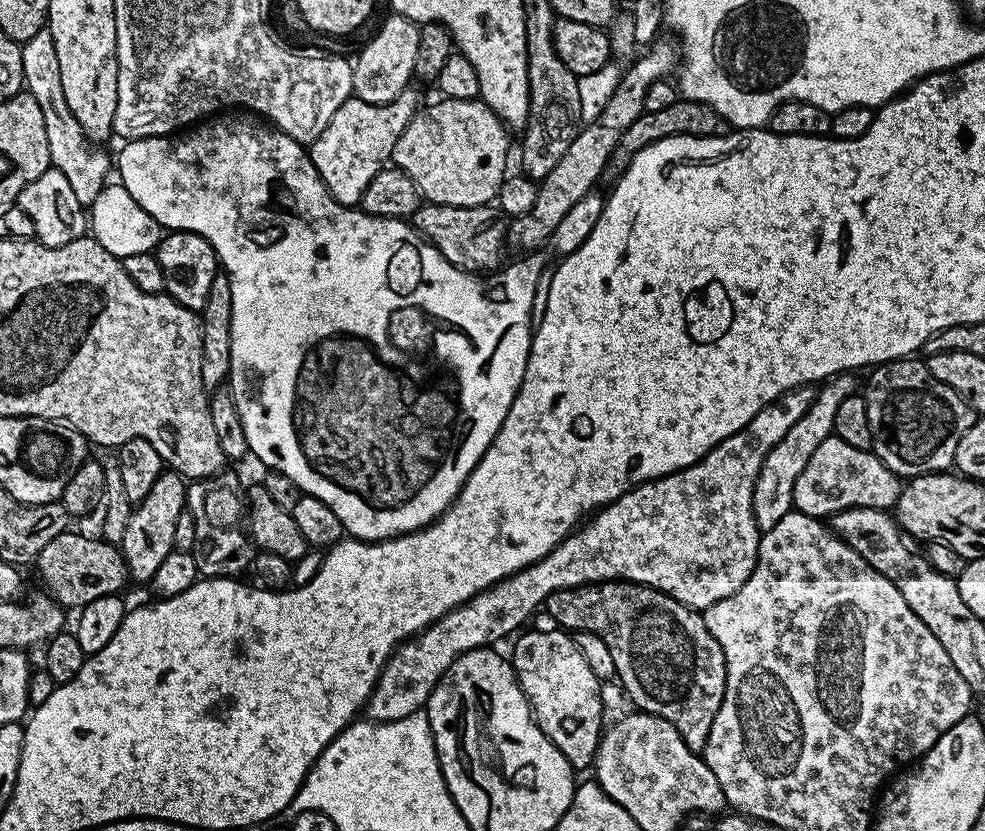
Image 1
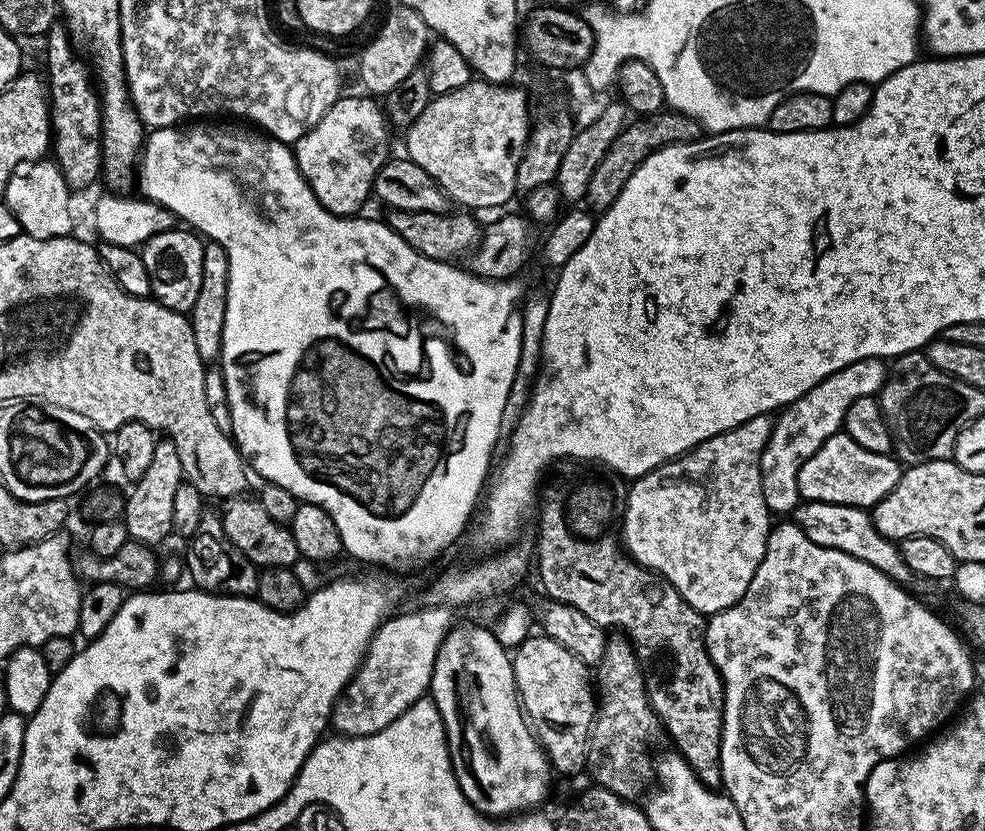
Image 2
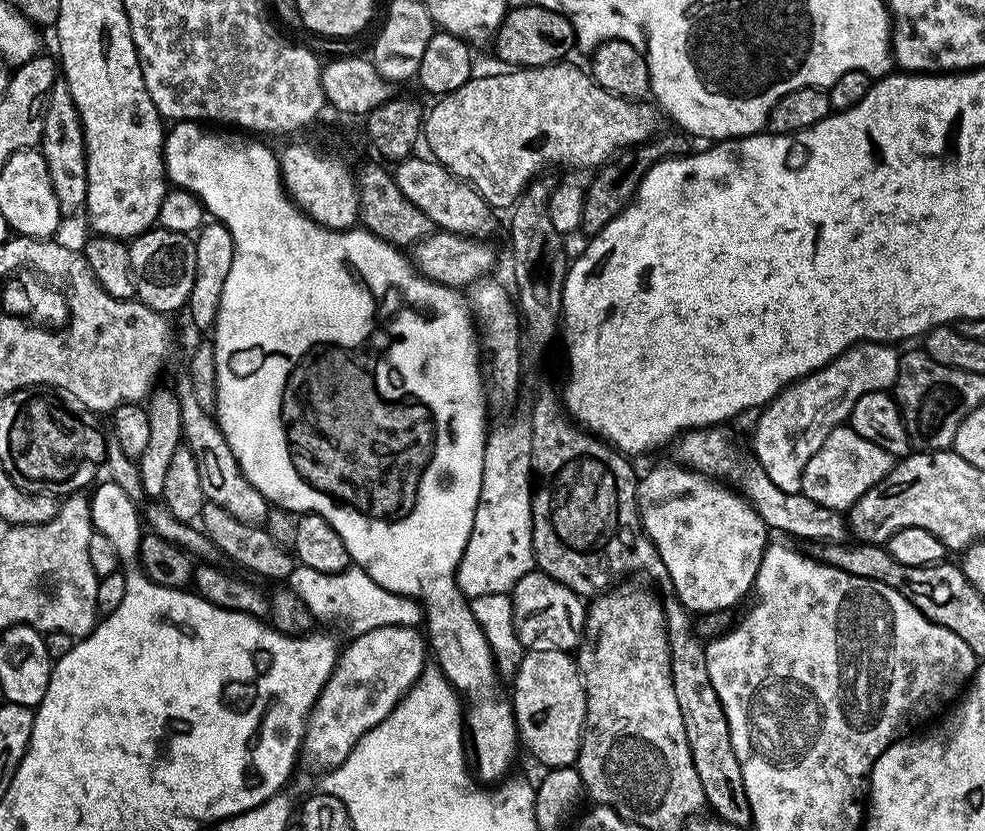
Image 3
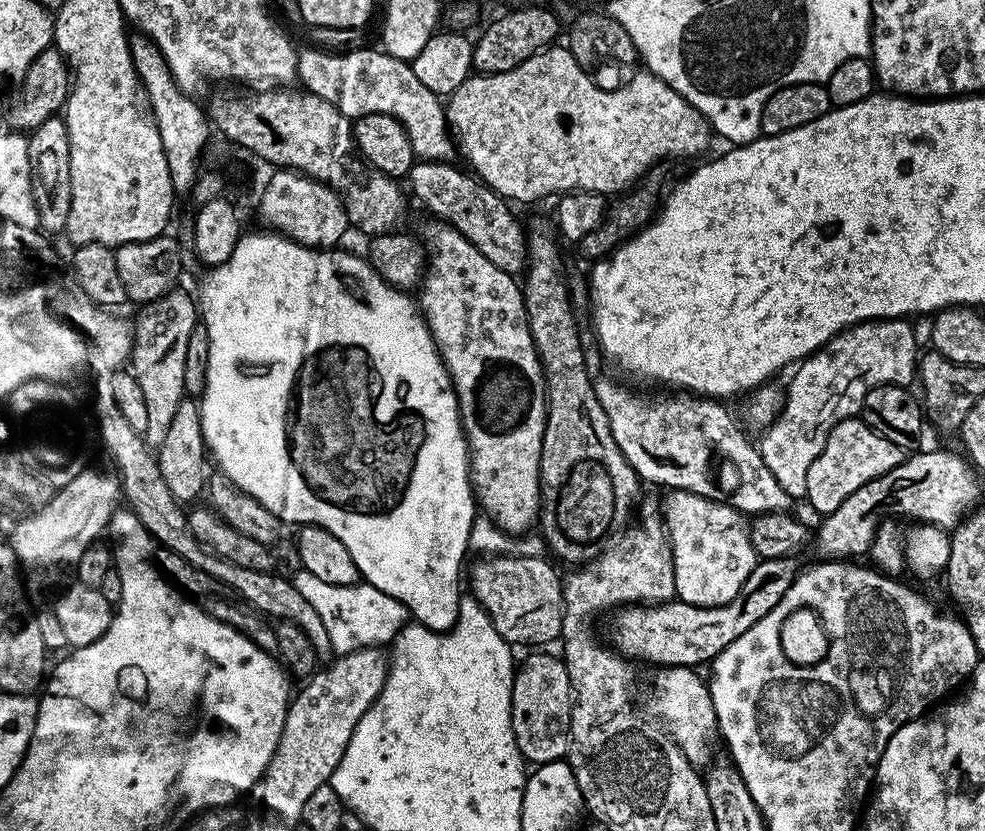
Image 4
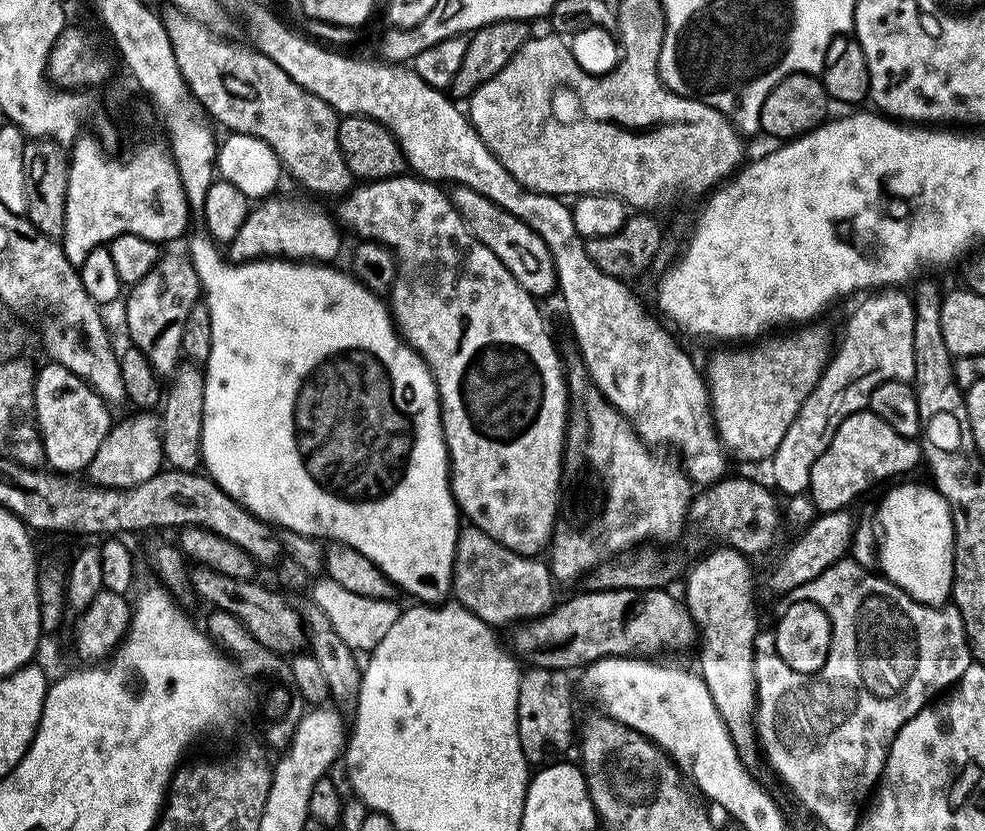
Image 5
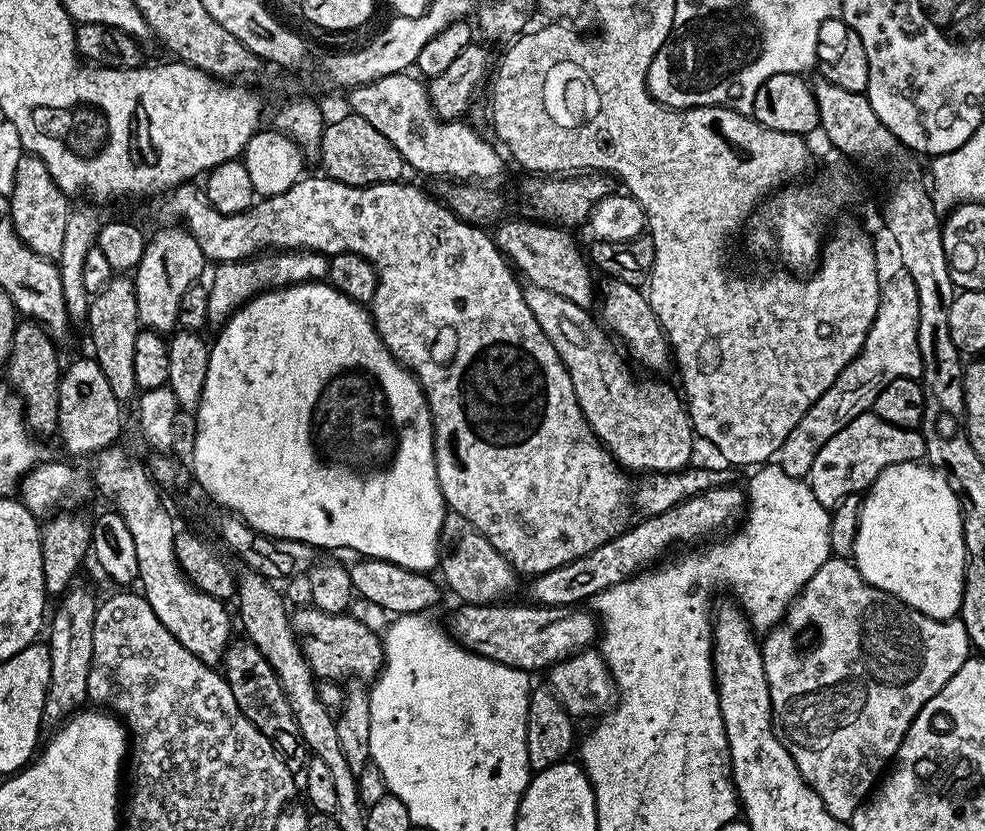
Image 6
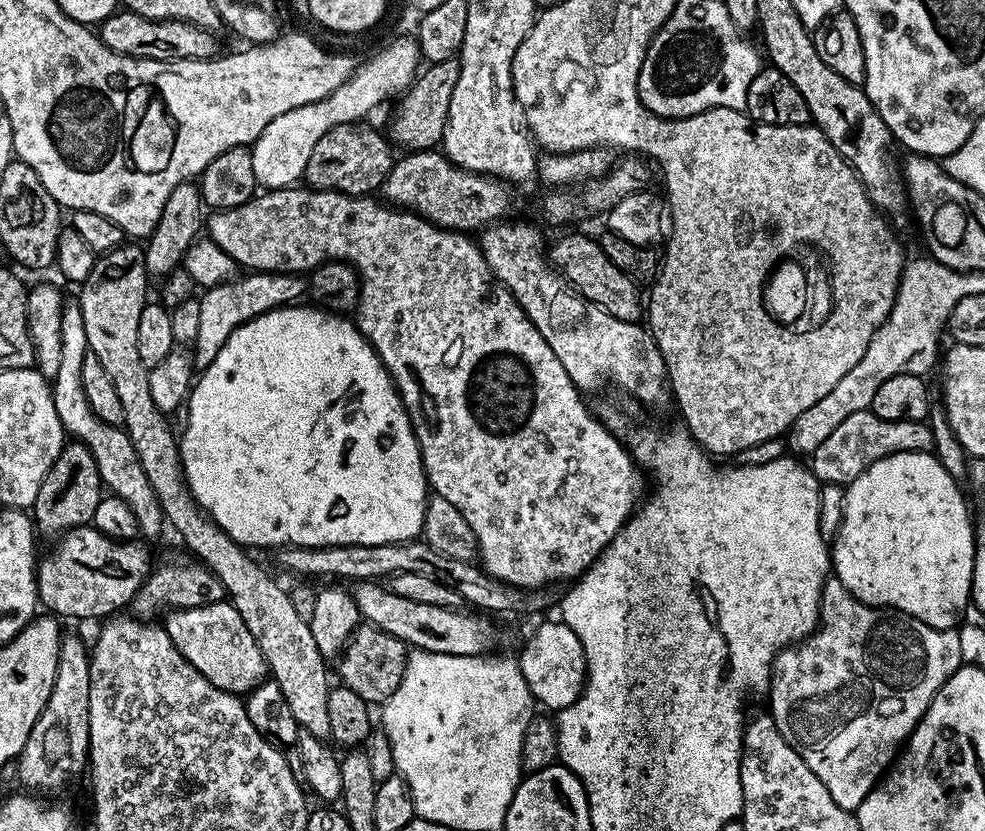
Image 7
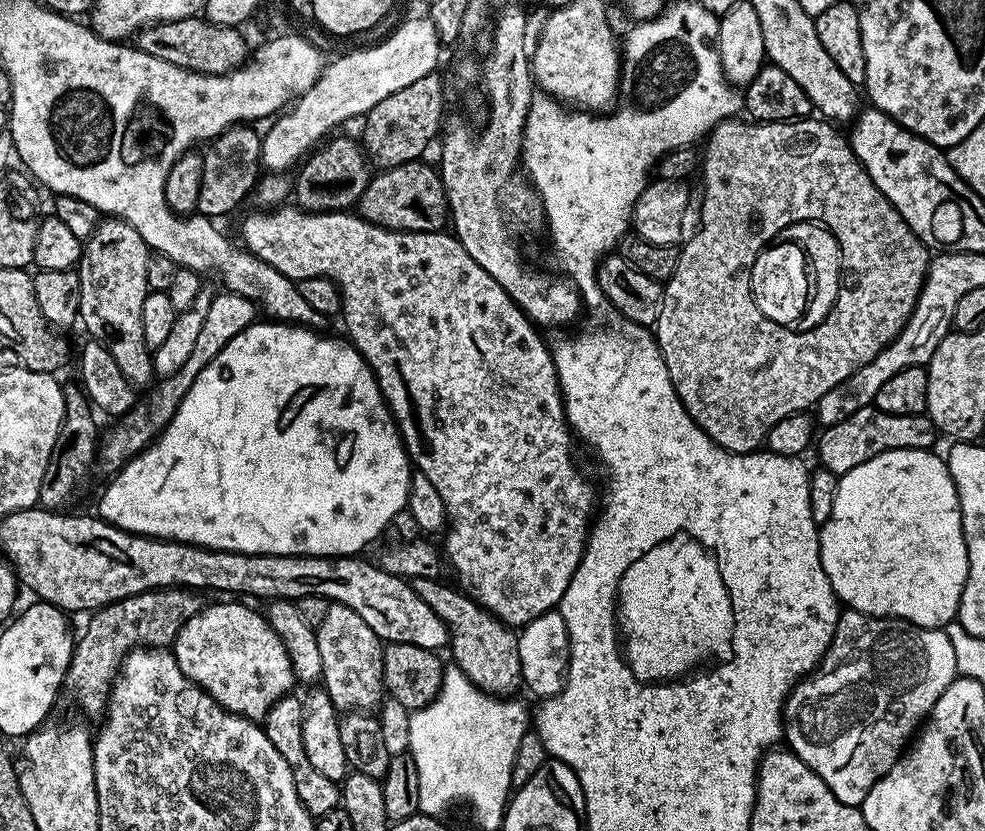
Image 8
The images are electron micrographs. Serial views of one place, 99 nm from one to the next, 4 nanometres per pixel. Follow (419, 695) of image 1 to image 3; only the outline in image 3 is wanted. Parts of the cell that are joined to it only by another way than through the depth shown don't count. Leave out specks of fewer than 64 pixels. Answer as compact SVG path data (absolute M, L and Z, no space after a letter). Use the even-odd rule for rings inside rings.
M667 462L668 464L660 464L657 468L652 468L648 473L643 473L642 479L638 484L638 495L640 497L640 522L642 531L645 536L651 540L652 545L656 548L656 553L660 555L660 561L666 566L668 578L671 587L676 587L675 599L685 606L693 606L692 604L712 604L717 609L727 609L727 604L736 604L744 595L753 591L756 575L758 574L758 566L764 557L764 549L770 543L770 529L764 520L758 515L751 504L740 495L739 492L733 490L727 483L721 482L713 477L706 476L702 472L696 472L693 468L685 468L682 464L675 462ZM382 626L353 636L336 657L330 678L318 694L304 725L304 742L299 759L312 768L331 770L348 757L350 750L416 685L426 667L426 640L415 627Z

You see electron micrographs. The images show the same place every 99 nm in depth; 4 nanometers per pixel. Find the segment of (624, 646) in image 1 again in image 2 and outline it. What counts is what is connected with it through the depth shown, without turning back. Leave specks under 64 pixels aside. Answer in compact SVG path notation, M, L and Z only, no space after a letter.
M611 479L572 480L565 488L543 493L538 504L540 529L536 532L536 568L540 571L540 584L549 596L549 601L578 609L599 628L622 630L636 650L636 658L640 661L644 673L648 701L656 711L656 719L662 725L663 731L665 728L672 735L672 740L676 743L675 751L684 757L703 784L719 785L720 743L724 725L724 681L721 680L720 671L714 666L704 644L705 617L685 602L682 594L678 594L678 590L670 581L659 576L657 572L640 567L624 551L616 535L622 519L626 484L623 479Z

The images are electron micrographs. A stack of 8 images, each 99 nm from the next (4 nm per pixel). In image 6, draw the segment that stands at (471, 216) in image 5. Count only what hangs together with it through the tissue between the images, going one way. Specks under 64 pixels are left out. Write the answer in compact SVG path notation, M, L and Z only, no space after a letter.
M531 218L508 219L501 219L495 225L494 239L496 247L504 253L513 269L528 284L538 286L542 290L550 290L550 294L562 294L562 298L591 309L598 296L594 284L592 288L594 272L590 267L589 257L580 253L572 234L563 227Z

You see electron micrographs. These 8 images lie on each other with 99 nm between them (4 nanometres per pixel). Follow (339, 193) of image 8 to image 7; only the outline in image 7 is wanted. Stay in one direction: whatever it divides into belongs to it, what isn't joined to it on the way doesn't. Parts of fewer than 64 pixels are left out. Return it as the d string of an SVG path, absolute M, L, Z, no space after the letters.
M368 122L333 126L315 143L302 177L303 183L319 192L341 192L347 196L367 196L375 193L375 188L376 191L383 189L386 174L390 174L394 163L393 145L385 133L384 136Z

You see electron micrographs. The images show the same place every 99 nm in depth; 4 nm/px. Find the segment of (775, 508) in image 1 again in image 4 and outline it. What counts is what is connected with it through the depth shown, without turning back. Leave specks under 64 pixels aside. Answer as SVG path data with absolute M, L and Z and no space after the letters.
M907 319L899 320L866 320L862 324L854 324L837 334L829 343L813 352L807 360L795 369L792 381L786 387L784 406L771 424L763 429L764 437L758 440L758 447L766 466L770 466L770 474L778 478L778 486L786 490L793 498L806 497L806 470L822 454L822 446L826 446L826 438L830 438L830 430L838 422L855 417L864 407L864 399L874 386L883 384L909 383L908 379L918 372L918 351L916 352L916 336Z

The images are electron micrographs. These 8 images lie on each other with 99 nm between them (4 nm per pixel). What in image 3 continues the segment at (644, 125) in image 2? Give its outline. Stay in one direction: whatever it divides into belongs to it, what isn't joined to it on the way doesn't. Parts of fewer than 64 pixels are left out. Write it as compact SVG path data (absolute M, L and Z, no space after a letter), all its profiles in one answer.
M661 131L650 140L629 146L613 156L608 163L601 164L595 169L593 176L596 177L586 184L584 194L580 232L586 234L585 237L597 236L602 230L606 230L606 226L610 226L610 222L614 222L614 218L622 214L622 210L626 210L628 203L635 198L642 178L657 162L674 156L687 156L693 151L694 145L691 144L693 141L683 131L671 131Z

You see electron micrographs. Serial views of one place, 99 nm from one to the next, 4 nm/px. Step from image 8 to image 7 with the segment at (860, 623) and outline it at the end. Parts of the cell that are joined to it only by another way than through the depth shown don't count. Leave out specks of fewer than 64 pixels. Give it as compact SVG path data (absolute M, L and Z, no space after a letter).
M829 578L820 595L819 627L811 636L783 648L772 663L770 715L782 738L822 778L830 798L838 806L855 810L887 773L940 687L961 664L958 631L926 626L895 608L872 608L854 598L840 580Z

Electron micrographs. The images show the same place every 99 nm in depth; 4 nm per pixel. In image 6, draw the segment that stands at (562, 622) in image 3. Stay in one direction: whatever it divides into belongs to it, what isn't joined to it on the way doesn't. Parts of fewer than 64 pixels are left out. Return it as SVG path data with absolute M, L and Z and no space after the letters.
M447 511L440 531L440 559L439 571L444 576L443 583L459 597L461 603L490 604L499 601L506 592L510 591L517 573L509 566L508 560L502 558L489 540L464 515L454 511Z

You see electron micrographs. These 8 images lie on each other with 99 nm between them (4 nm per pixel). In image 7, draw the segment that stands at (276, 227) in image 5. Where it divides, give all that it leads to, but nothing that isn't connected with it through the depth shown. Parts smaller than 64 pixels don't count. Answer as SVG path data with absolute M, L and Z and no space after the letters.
M253 272L237 275L235 280L224 284L215 284L199 297L202 314L198 321L198 338L194 341L194 364L203 370L218 358L218 350L247 320L258 318L276 308L295 305L305 299L308 290L308 276L304 274L289 274L286 272Z

